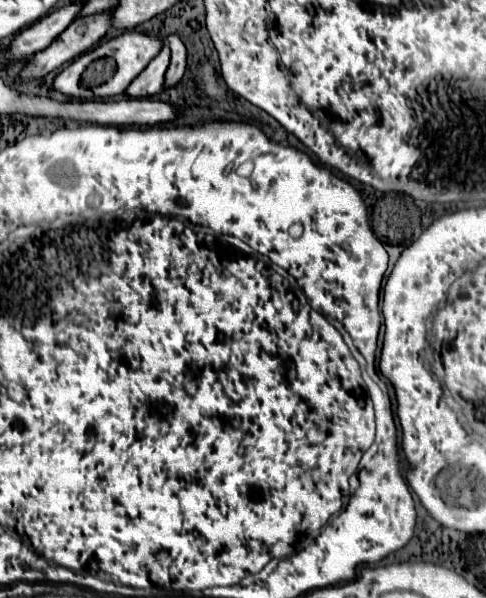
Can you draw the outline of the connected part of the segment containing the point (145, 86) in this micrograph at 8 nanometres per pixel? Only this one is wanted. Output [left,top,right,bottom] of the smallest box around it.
[127,46,171,98]

